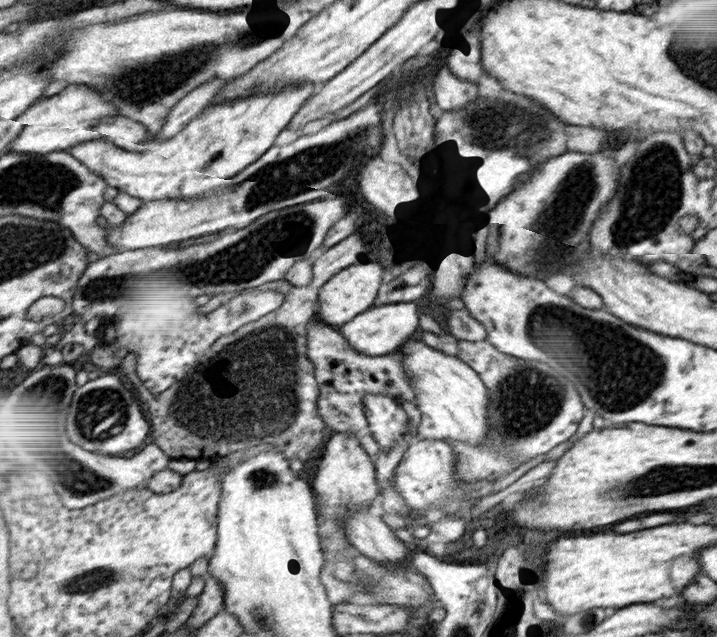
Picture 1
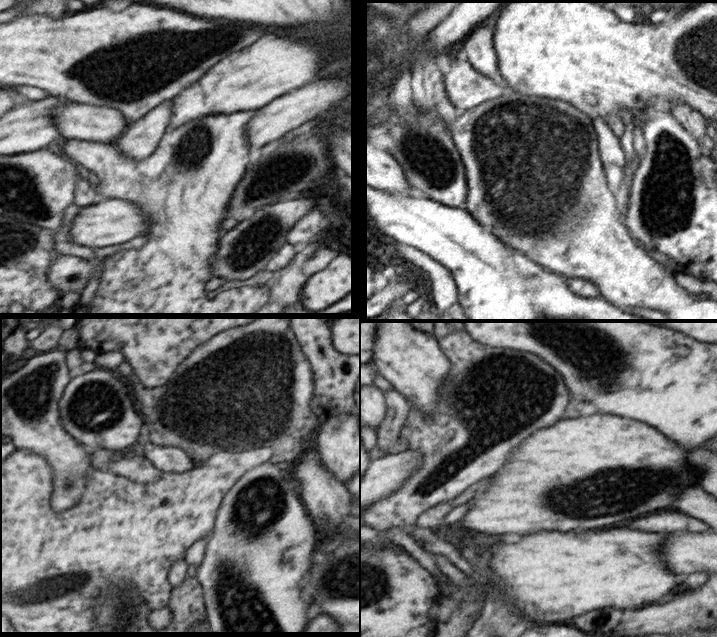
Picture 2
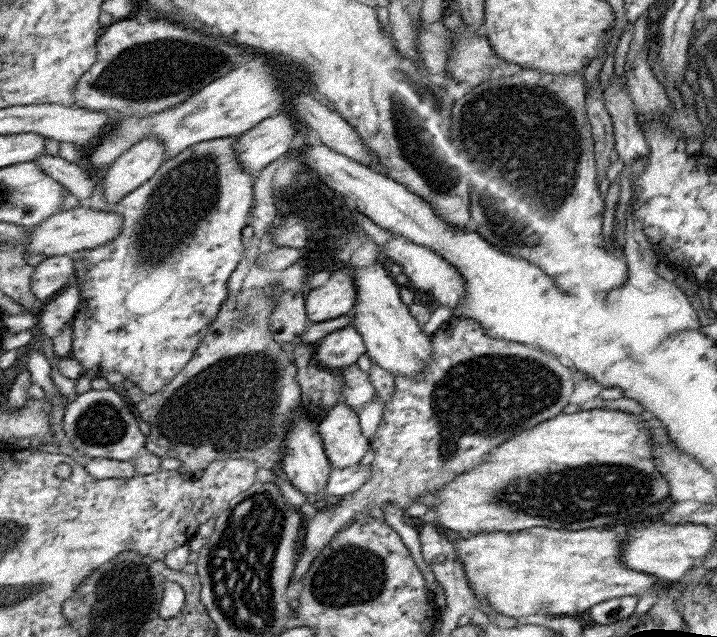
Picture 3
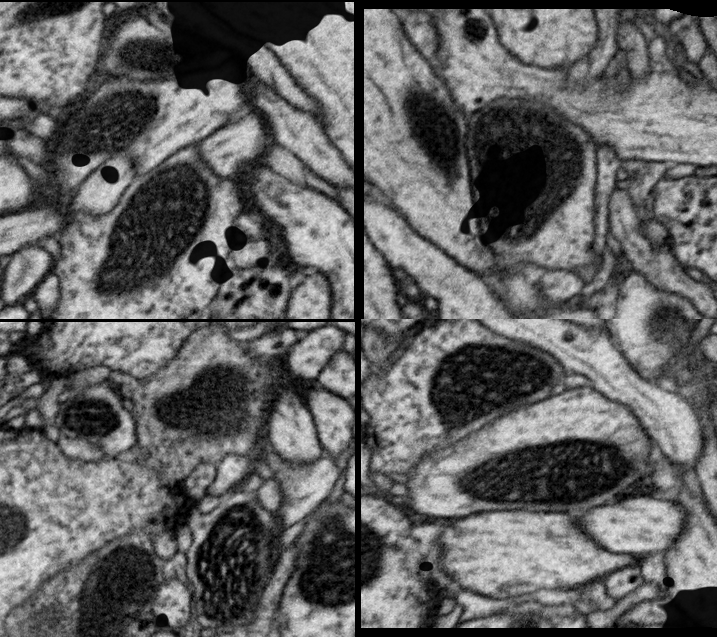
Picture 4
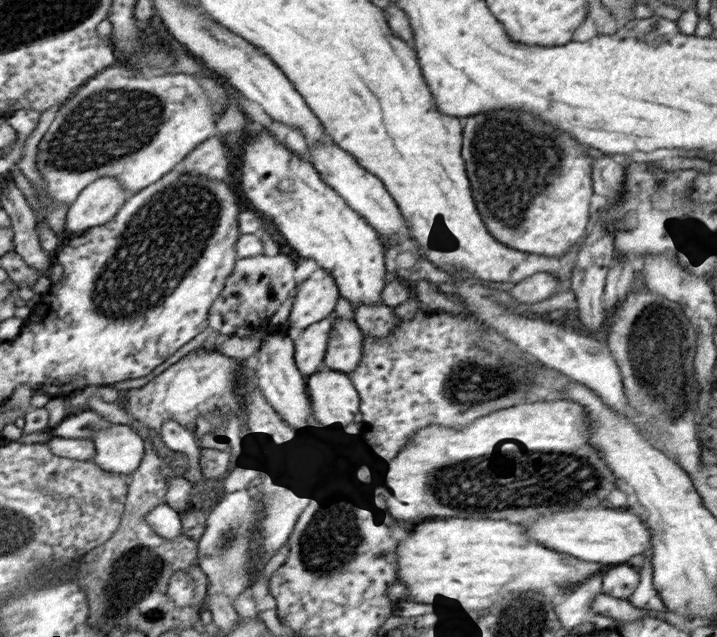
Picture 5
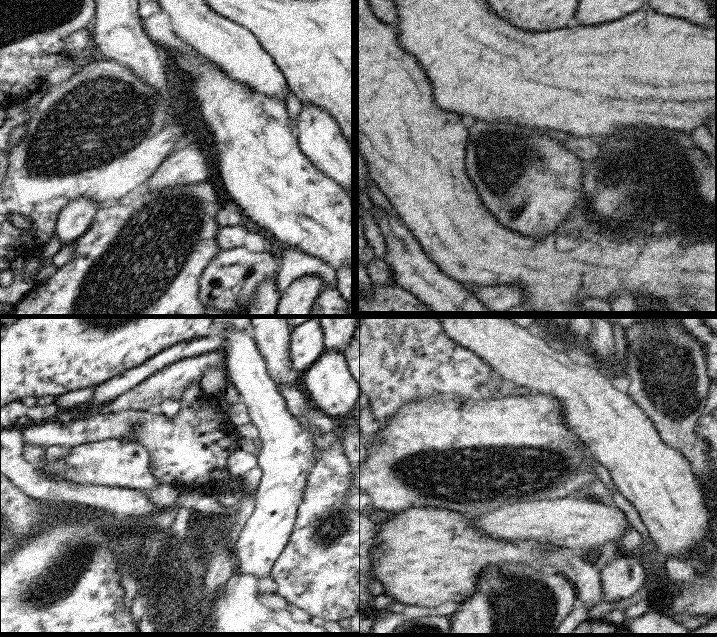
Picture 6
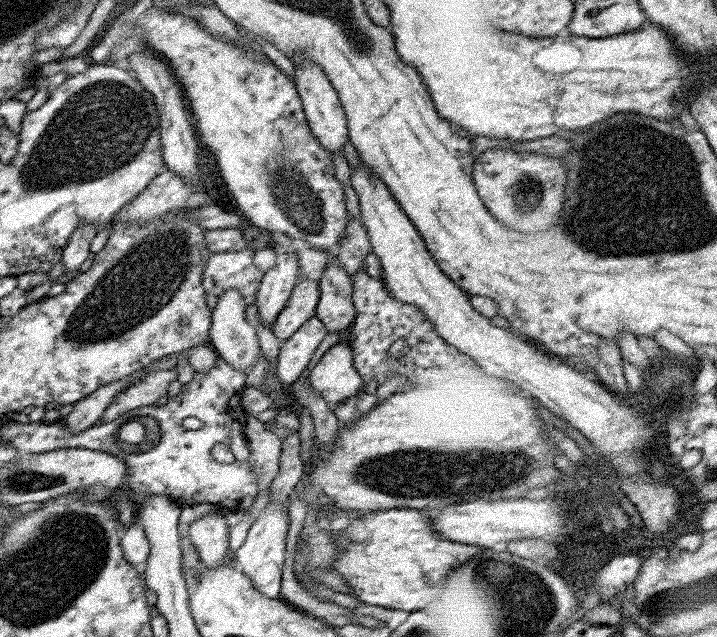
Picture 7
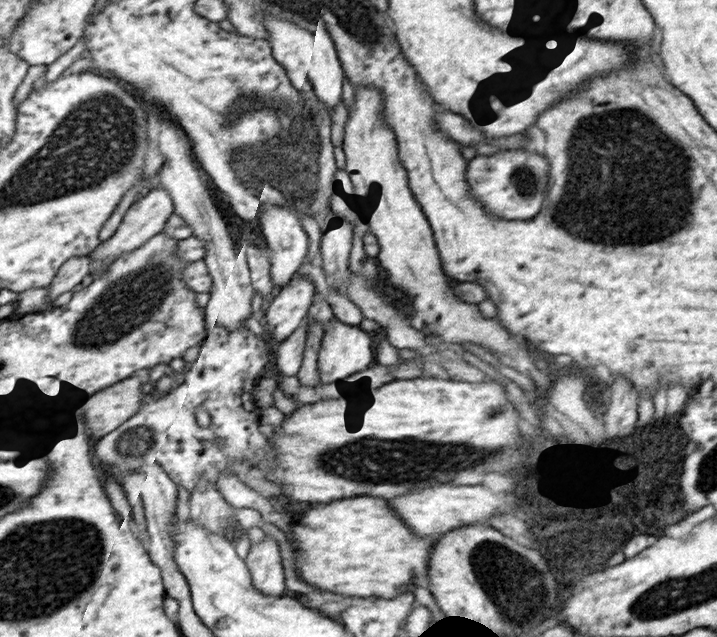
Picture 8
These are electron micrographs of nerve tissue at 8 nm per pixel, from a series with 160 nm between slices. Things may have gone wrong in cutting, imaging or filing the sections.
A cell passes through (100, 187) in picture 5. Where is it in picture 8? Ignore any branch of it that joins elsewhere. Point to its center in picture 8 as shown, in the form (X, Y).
(73, 273)

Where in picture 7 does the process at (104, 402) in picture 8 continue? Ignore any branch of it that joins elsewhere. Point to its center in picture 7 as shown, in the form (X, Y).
(152, 389)

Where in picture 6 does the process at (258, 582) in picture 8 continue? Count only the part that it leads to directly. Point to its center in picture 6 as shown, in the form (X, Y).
(286, 454)

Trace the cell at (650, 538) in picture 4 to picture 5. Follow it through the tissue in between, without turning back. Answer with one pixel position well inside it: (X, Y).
(611, 537)

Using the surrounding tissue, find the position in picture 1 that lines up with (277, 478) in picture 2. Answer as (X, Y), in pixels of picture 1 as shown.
(281, 472)

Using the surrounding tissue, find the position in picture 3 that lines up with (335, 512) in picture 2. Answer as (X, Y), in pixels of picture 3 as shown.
(332, 519)

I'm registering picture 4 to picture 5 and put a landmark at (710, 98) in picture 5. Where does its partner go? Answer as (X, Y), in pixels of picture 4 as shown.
(710, 112)

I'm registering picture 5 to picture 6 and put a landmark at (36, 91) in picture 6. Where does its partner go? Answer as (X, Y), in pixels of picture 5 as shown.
(44, 96)

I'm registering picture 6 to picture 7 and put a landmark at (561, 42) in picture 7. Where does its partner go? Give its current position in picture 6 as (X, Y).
(559, 34)

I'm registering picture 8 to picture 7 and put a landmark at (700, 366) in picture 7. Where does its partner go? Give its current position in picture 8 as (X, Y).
(703, 357)

